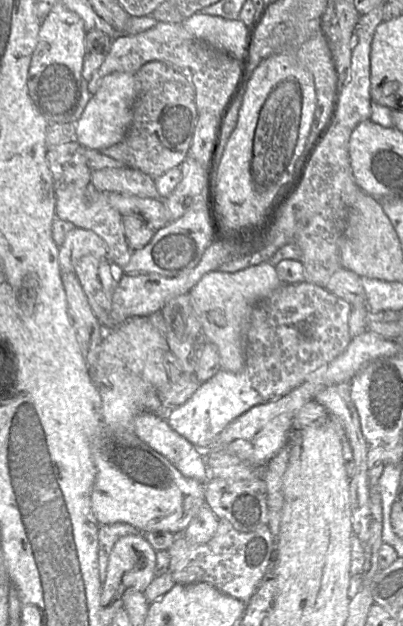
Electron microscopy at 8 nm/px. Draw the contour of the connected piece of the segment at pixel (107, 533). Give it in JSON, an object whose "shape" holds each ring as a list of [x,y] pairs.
{"shape":[[[114,523],[98,527],[98,569],[99,577],[103,582],[107,572],[110,552],[118,539],[126,535],[141,535],[139,529],[127,523]]]}

